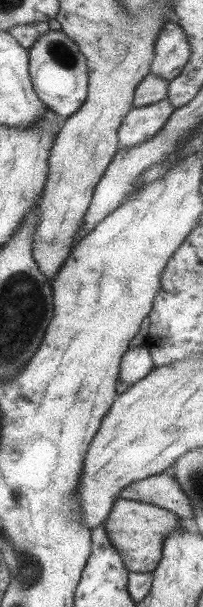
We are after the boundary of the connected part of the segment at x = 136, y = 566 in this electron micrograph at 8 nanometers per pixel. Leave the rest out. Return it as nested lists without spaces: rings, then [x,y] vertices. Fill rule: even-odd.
[[[117,498],[112,502],[110,513],[102,525],[124,568],[128,572],[150,573],[160,560],[164,538],[182,527],[180,519],[155,505]]]

